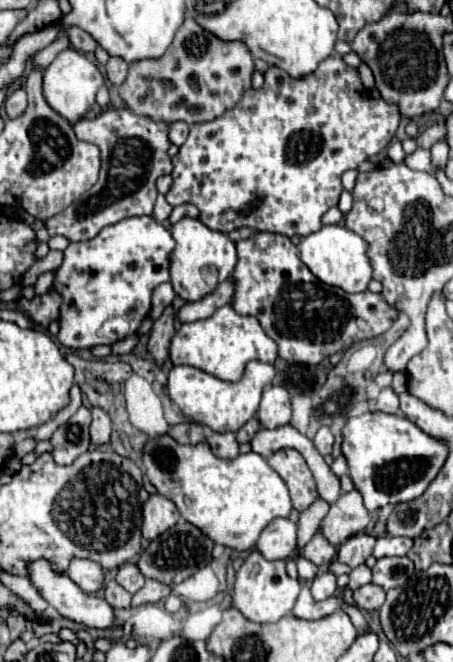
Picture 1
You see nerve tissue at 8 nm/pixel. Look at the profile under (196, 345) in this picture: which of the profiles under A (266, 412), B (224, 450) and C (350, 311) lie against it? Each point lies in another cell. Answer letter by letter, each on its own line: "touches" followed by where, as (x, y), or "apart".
A: apart
B: apart
C: touches (260, 325)

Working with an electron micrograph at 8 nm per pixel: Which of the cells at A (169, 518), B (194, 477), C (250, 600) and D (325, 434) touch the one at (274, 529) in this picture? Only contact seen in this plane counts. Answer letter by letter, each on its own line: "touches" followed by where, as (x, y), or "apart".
A: apart
B: touches (268, 525)
C: touches (266, 558)
D: apart

